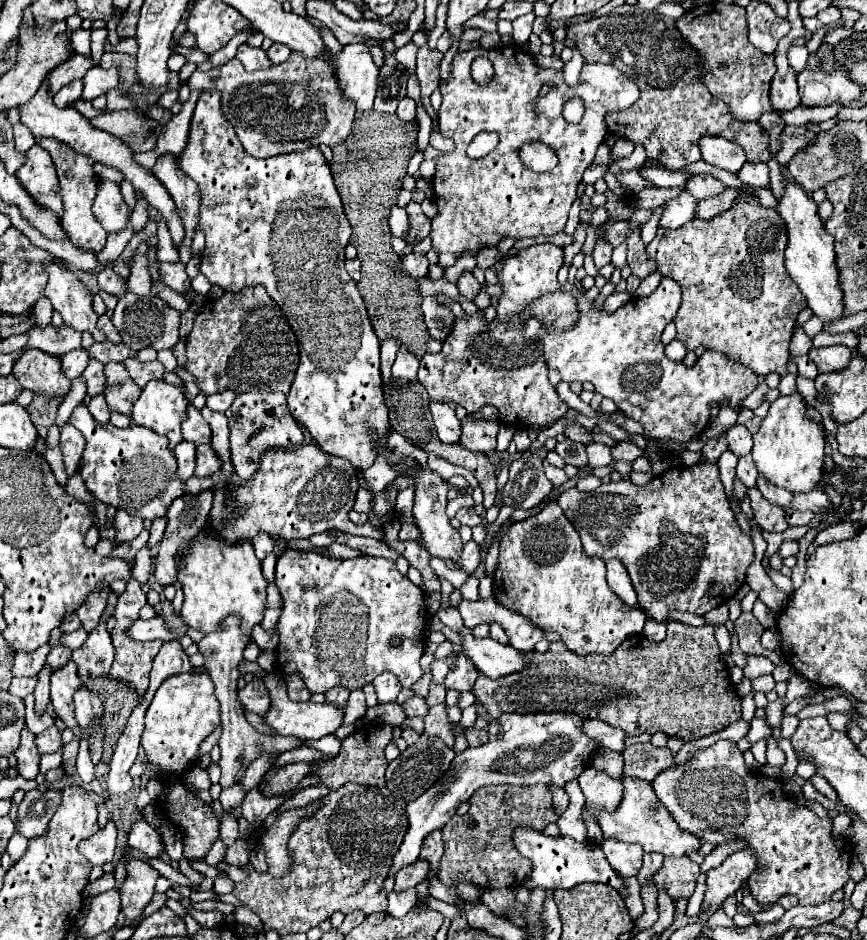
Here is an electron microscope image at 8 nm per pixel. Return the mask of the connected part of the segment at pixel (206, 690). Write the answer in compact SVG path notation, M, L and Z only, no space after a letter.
M187 672L169 676L155 692L151 706L145 714L145 730L141 736L141 746L149 762L165 768L183 772L197 756L199 744L219 726L219 702L215 698L215 688L207 672Z

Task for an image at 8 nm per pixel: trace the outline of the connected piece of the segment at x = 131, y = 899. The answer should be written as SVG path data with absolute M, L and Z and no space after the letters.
M129 860L127 864L127 878L121 888L121 904L123 914L127 922L139 920L145 906L151 902L155 894L155 882L159 878L159 872L153 870L147 862Z

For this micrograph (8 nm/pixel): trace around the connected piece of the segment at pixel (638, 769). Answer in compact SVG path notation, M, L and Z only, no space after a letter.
M651 742L627 746L623 750L623 758L625 758L625 776L641 778L647 782L653 782L657 774L673 766L671 750L667 746L655 748Z

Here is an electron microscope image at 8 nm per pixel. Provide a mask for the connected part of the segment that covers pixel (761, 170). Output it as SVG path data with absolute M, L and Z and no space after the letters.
M745 162L743 168L737 172L737 178L747 184L747 186L767 186L769 184L769 170L767 164L753 164L753 162Z

